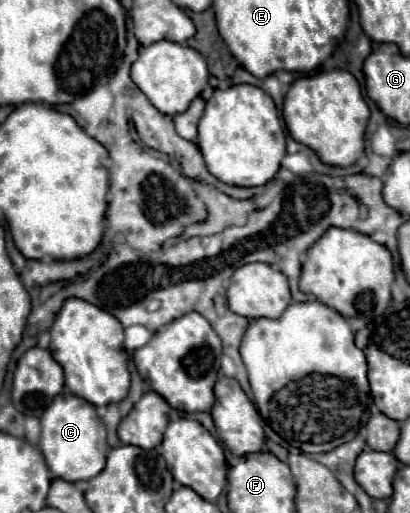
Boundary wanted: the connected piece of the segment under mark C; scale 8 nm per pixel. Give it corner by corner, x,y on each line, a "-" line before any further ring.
58,394
50,408
46,408
40,422
42,434
38,448
44,454
54,478
62,478
68,482
90,480
106,466
109,451
107,432
96,414
96,406
82,398
76,398
74,394

